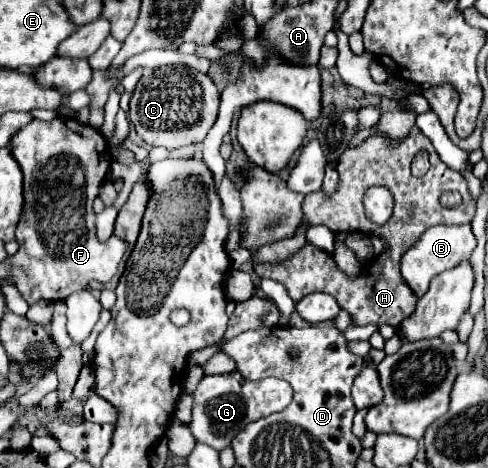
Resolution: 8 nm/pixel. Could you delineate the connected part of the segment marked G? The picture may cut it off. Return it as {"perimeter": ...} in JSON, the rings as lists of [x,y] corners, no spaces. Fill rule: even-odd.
{"perimeter":[[[231,371],[225,375],[203,377],[193,397],[193,421],[189,423],[189,429],[193,431],[197,443],[205,443],[221,451],[247,423],[285,409],[293,397],[293,391],[283,379],[271,377],[263,381],[247,381],[239,371]]]}

